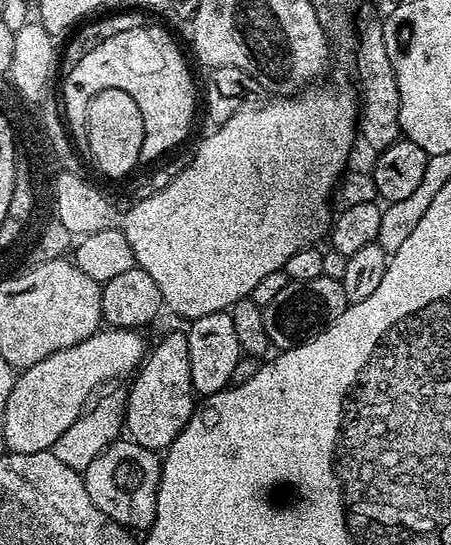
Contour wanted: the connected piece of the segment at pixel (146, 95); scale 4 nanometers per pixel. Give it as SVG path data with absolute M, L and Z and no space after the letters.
M147 26L124 30L124 34L116 34L100 42L96 50L91 50L86 57L80 58L80 62L76 62L76 66L72 66L64 79L66 81L63 84L61 81L60 84L60 100L68 100L68 110L64 114L82 112L88 106L88 94L100 90L124 90L136 94L142 112L146 112L146 162L154 162L157 156L164 155L177 140L182 140L189 134L190 127L194 124L194 80L190 77L190 68L186 65L181 50L162 28Z

